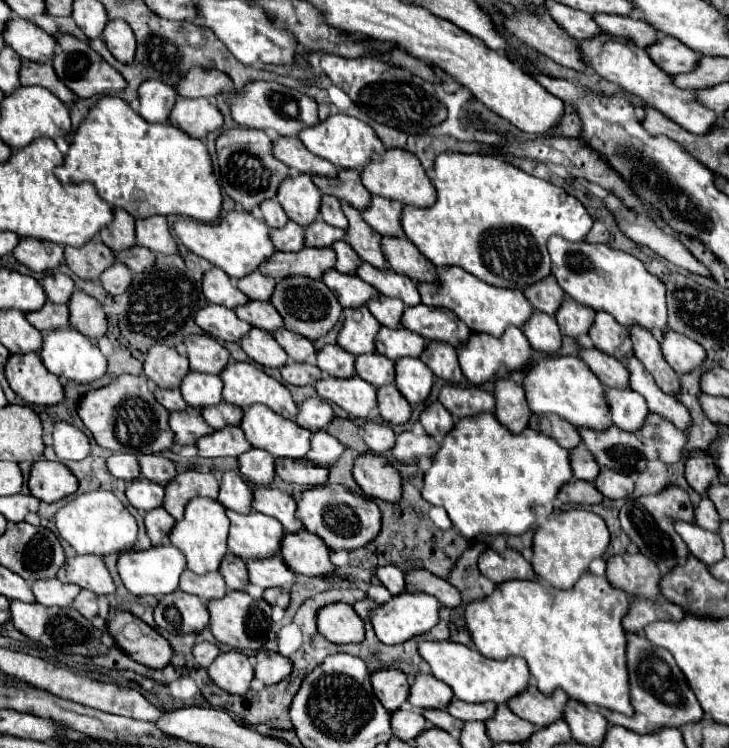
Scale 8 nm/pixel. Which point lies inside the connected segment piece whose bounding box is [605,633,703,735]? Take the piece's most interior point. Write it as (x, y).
(660, 693)

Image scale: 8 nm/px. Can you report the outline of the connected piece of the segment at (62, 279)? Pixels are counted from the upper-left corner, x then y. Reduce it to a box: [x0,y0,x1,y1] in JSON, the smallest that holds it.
[43,273,75,305]

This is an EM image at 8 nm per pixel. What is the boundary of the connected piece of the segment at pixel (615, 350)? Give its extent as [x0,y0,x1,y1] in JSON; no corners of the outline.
[589,313,633,361]

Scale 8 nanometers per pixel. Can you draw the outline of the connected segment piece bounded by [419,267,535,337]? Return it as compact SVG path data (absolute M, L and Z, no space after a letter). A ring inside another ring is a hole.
M445 267L439 269L437 275L439 275L439 285L431 285L431 283L419 285L421 301L425 305L445 307L457 313L457 317L461 317L461 321L475 333L489 333L493 337L501 337L509 325L523 327L525 321L529 321L529 317L535 311L529 305L529 299L523 297L521 291L497 289L493 285L485 285L483 281L477 281L477 277L469 277L469 273L465 273L463 269Z

